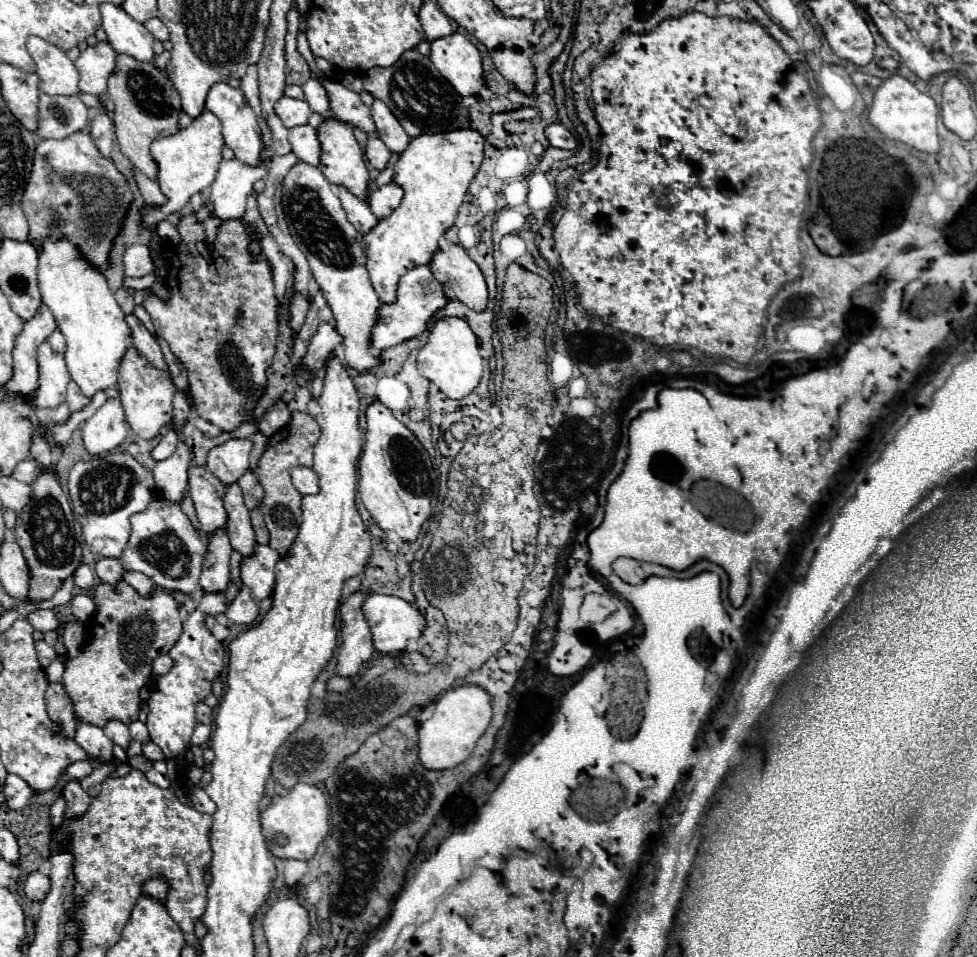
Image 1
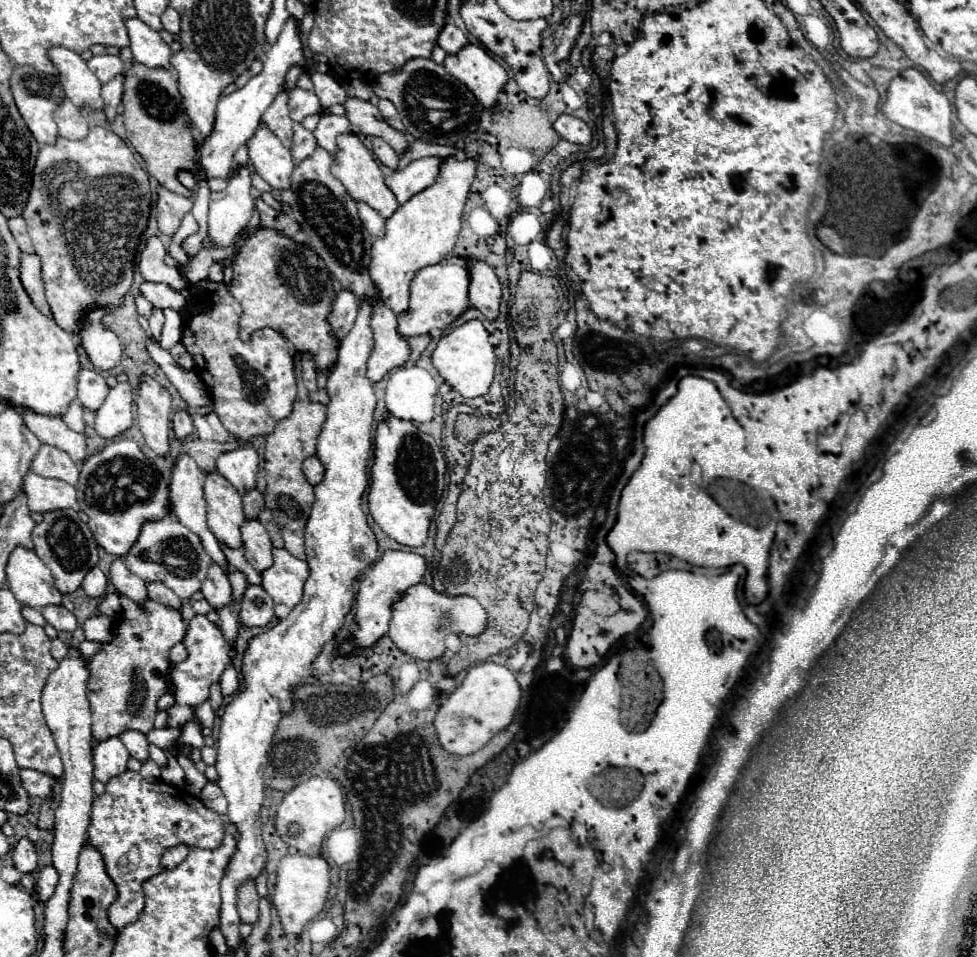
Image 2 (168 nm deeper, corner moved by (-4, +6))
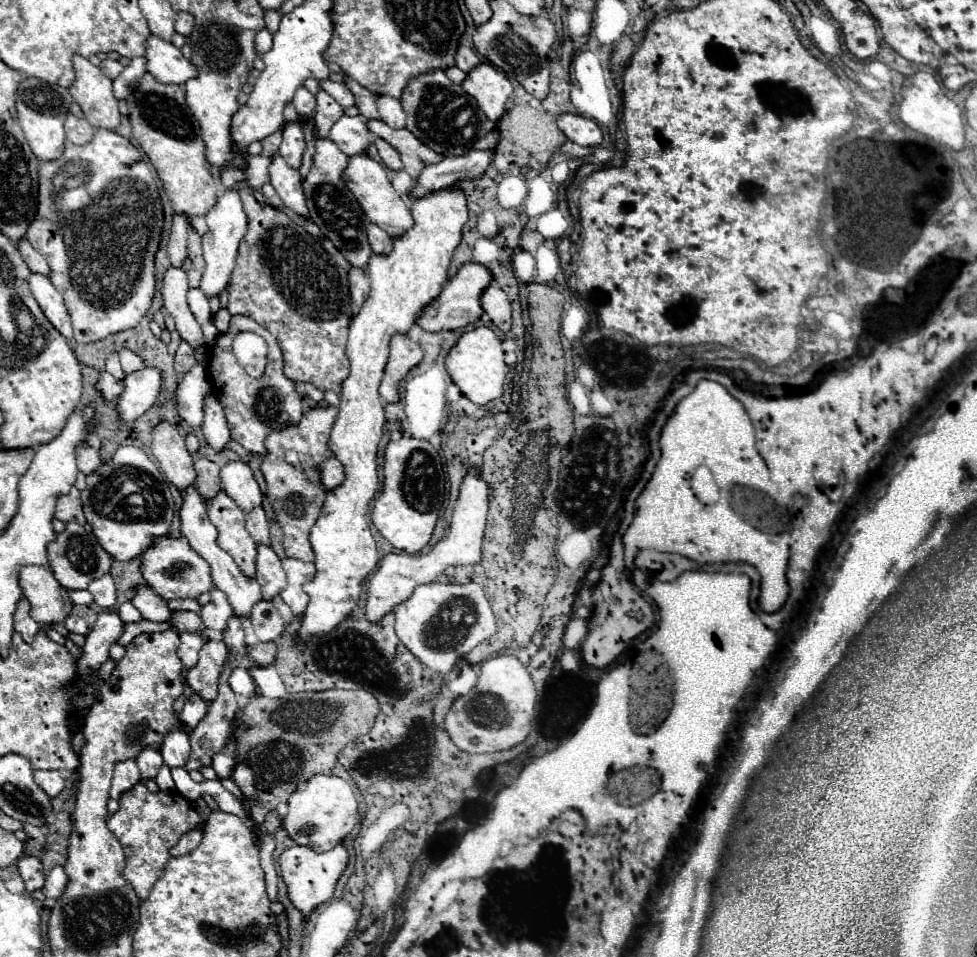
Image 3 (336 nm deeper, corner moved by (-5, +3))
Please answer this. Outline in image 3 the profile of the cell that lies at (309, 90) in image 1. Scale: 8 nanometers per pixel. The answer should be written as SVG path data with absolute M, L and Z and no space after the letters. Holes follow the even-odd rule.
M326 79L326 81L322 81L320 85L322 85L322 89L328 91L342 107L352 107L352 105L354 105L354 95L346 89L344 83L334 83L334 81Z

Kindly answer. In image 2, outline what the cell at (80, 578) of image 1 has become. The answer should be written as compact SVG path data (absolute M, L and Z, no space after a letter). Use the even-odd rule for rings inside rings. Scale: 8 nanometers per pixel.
M95 566L95 568L91 568L89 572L87 572L87 576L85 576L85 580L83 580L83 590L89 594L89 596L93 596L93 598L99 598L99 596L103 596L105 594L105 586L107 586L107 576Z

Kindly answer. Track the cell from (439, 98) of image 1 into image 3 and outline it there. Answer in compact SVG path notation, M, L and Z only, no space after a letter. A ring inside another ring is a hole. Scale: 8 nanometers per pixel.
M432 71L420 75L420 79L412 79L404 89L400 103L406 111L406 129L442 155L468 153L476 139L490 129L486 115L476 105L476 99L472 99L460 85L452 83L444 71Z

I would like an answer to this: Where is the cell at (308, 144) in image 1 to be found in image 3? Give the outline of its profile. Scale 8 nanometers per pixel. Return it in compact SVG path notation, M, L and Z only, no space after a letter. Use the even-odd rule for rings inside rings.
M362 115L340 117L330 129L330 139L350 157L364 153L372 143L372 135Z

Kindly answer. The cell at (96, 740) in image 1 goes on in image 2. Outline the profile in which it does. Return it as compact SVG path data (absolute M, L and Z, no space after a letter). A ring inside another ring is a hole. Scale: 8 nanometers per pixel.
M117 736L95 742L93 746L93 776L107 784L109 778L127 770L127 748Z

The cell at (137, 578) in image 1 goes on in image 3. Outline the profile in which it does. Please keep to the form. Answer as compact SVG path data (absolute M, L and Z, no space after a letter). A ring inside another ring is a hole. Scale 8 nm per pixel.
M190 611L172 613L172 623L176 625L178 631L190 631L190 633L200 633L200 635L206 633L206 627L198 613L190 613Z

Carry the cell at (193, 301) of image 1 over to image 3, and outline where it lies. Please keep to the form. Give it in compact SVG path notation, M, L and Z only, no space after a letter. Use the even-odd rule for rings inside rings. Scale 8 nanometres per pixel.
M236 315L230 321L230 331L218 337L218 343L214 347L208 349L208 363L212 367L212 385L216 391L218 401L224 407L226 419L228 419L228 427L232 431L232 439L238 441L246 451L250 451L252 455L266 455L266 447L264 447L264 439L270 433L282 431L284 427L290 425L298 425L302 419L302 399L296 393L296 387L290 379L284 377L282 373L282 353L280 347L276 343L276 339L262 327L258 325L254 319L248 319L244 315ZM242 331L252 331L256 335L260 335L266 343L268 343L268 367L266 373L262 377L250 377L240 363L236 361L234 353L232 353L232 339L242 333Z

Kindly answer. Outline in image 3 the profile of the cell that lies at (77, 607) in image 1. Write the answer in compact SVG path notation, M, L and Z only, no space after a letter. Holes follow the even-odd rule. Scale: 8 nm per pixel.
M124 603L124 605L120 605L120 609L118 609L118 613L120 613L120 617L124 619L124 623L130 623L130 621L142 621L142 615L140 615L140 611L132 605L132 603Z

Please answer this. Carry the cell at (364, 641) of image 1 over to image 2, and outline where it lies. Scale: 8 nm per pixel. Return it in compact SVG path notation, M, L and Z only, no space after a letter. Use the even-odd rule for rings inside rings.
M389 550L385 552L363 576L357 590L357 604L355 604L355 624L357 630L353 632L353 644L361 650L373 648L389 630L391 620L391 604L413 584L419 584L425 574L425 560L413 552Z

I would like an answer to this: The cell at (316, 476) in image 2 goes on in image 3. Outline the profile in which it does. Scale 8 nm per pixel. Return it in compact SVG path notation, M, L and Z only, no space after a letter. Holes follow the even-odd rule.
M330 457L326 459L322 465L320 465L320 473L322 473L322 483L324 487L330 491L330 489L336 489L342 481L344 481L344 467L338 459Z

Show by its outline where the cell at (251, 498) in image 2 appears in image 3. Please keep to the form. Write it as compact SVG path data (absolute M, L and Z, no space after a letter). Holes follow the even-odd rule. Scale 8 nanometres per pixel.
M256 507L252 513L248 513L248 521L246 521L246 529L252 535L252 539L256 543L262 545L270 545L270 535L268 535L268 519L262 511L262 507Z

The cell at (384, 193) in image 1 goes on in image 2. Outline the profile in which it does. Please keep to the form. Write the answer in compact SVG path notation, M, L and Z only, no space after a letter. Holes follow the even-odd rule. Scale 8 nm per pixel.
M421 158L411 162L407 168L393 172L393 176L385 178L387 188L395 194L399 204L405 204L411 196L431 186L439 174L439 158Z

